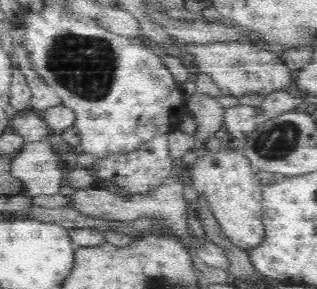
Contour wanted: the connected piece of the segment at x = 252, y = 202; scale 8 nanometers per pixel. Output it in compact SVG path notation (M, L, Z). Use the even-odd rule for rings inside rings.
M236 151L210 152L198 156L192 168L186 172L193 189L208 203L214 218L223 233L240 248L253 249L264 238L262 210L262 184L256 176L256 169L250 161Z

